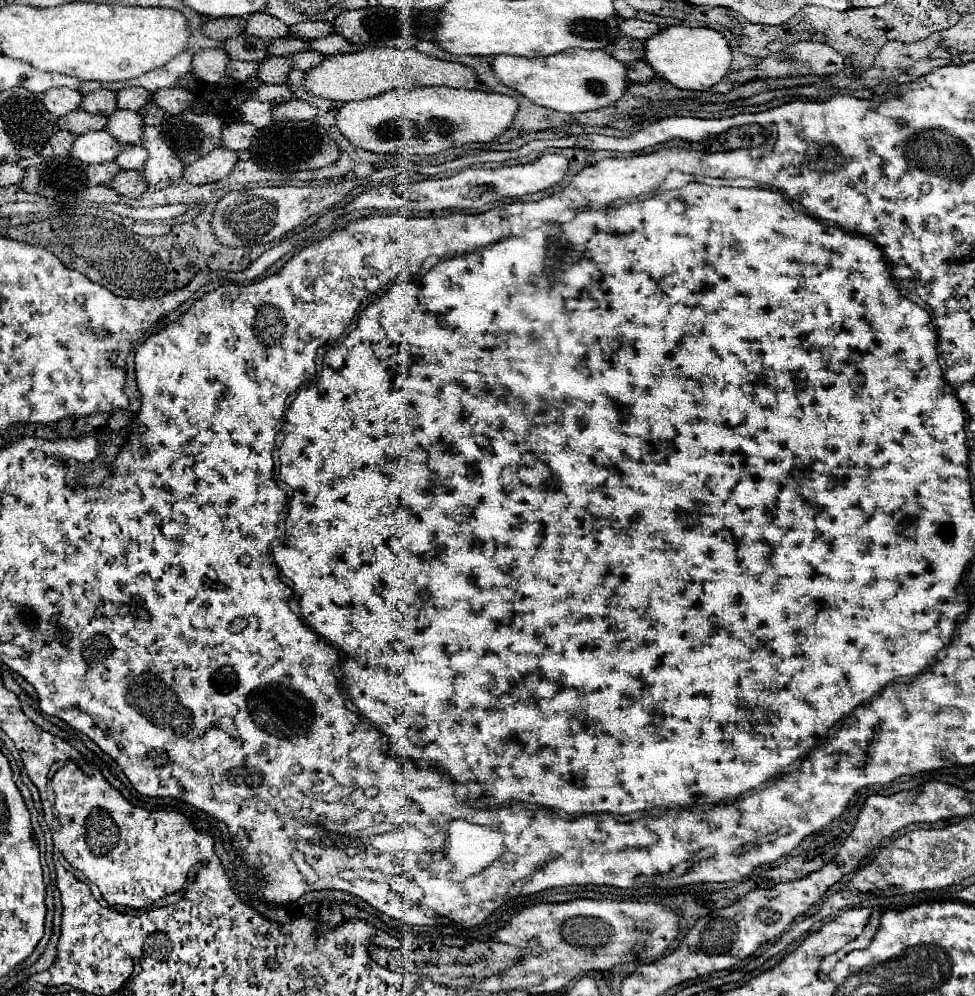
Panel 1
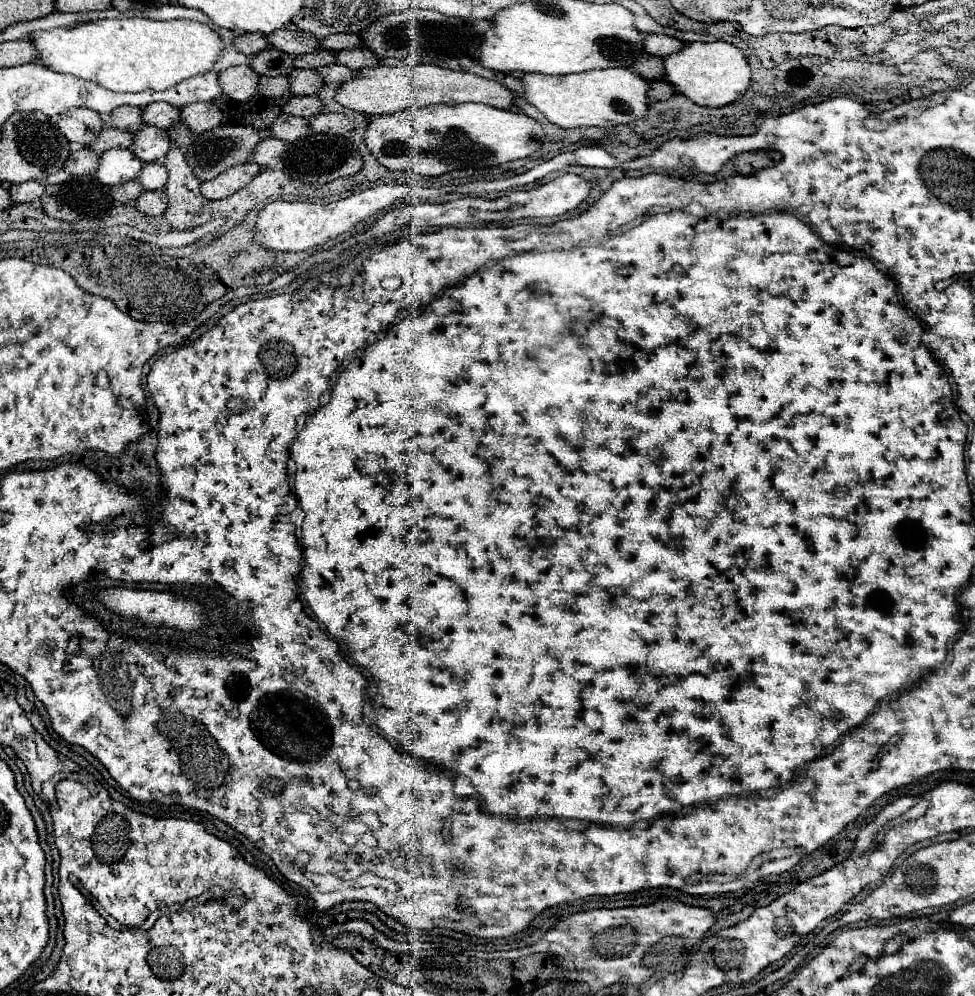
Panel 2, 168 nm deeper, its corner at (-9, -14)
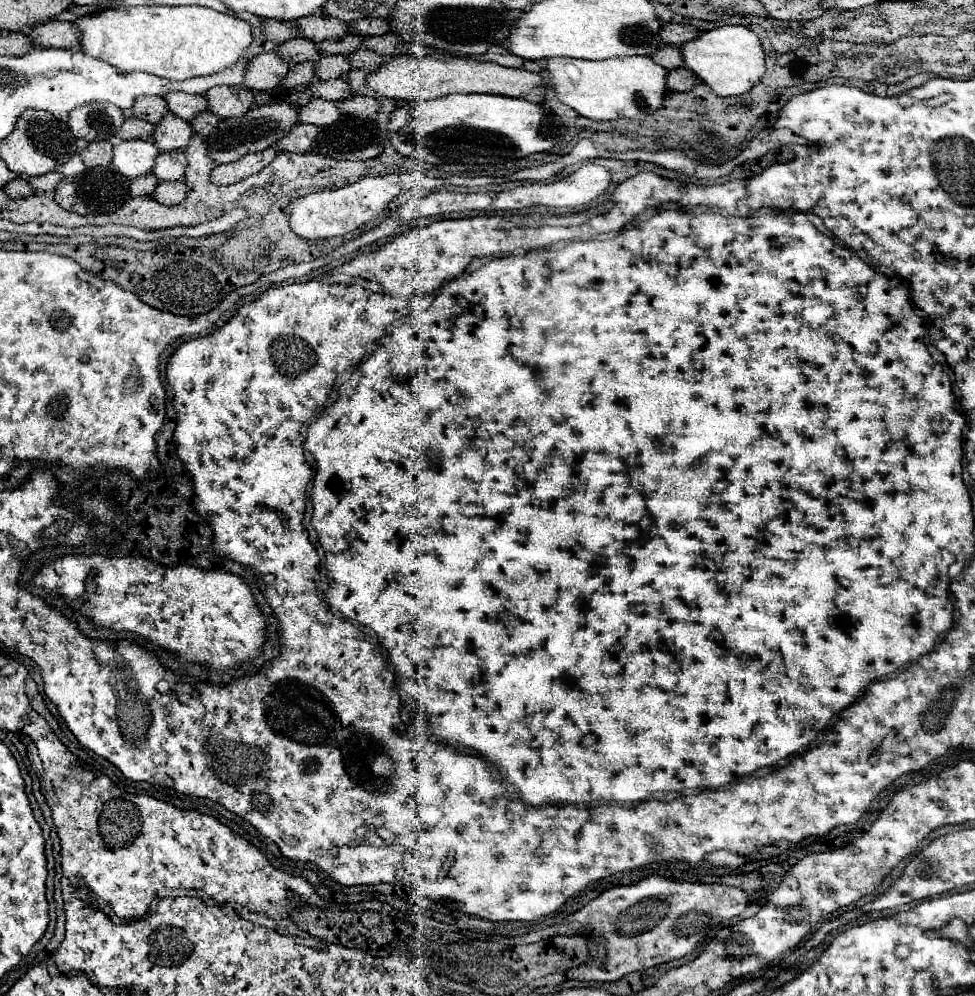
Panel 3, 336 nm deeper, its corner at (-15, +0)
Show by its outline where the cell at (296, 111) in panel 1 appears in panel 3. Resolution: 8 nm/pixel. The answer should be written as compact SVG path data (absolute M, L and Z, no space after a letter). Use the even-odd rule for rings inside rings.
M351 96L339 102L339 108L343 114L351 114L359 118L375 118L381 106L373 96Z

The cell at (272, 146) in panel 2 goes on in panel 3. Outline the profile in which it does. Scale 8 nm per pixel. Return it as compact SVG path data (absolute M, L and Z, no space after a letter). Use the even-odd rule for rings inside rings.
M297 124L287 136L283 136L275 146L281 152L311 152L315 142L317 142L317 134L319 134L319 126L313 124Z

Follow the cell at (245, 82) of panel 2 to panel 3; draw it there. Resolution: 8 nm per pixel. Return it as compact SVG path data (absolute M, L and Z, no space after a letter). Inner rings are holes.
M275 52L257 54L247 64L245 74L245 86L251 90L271 90L283 82L283 76L287 76L287 62L283 62Z

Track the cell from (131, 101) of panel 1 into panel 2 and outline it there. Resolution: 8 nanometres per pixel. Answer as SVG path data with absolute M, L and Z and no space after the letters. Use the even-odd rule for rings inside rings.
M153 102L141 110L141 118L145 124L167 130L169 126L173 126L179 120L179 108L167 104L167 102Z

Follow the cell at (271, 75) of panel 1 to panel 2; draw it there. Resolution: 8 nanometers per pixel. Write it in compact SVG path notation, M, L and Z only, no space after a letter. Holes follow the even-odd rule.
M293 70L289 74L289 92L293 96L317 94L321 86L323 86L323 80L315 70Z

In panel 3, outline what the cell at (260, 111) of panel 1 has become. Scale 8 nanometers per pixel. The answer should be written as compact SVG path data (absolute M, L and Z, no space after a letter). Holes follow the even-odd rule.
M313 98L307 106L299 108L299 122L315 124L315 126L331 126L341 118L341 112L339 112L337 104L339 102Z

